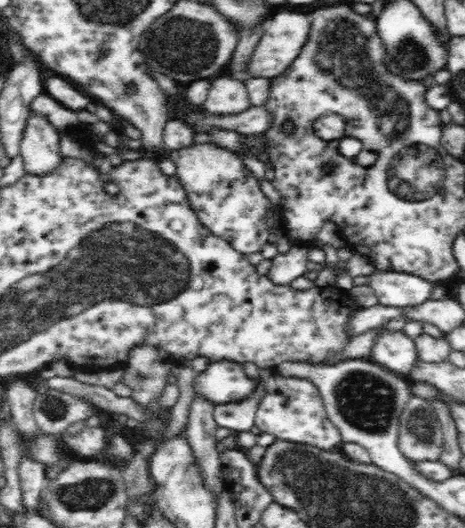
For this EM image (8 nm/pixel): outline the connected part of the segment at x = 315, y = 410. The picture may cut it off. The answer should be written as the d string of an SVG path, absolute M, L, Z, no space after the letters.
M266 367L260 370L258 381L262 382L264 388L263 398L259 401L258 411L255 413L255 427L258 431L274 434L276 439L310 444L324 450L330 450L343 442L338 429L328 420L318 388L308 379L286 378L279 374L278 367Z

